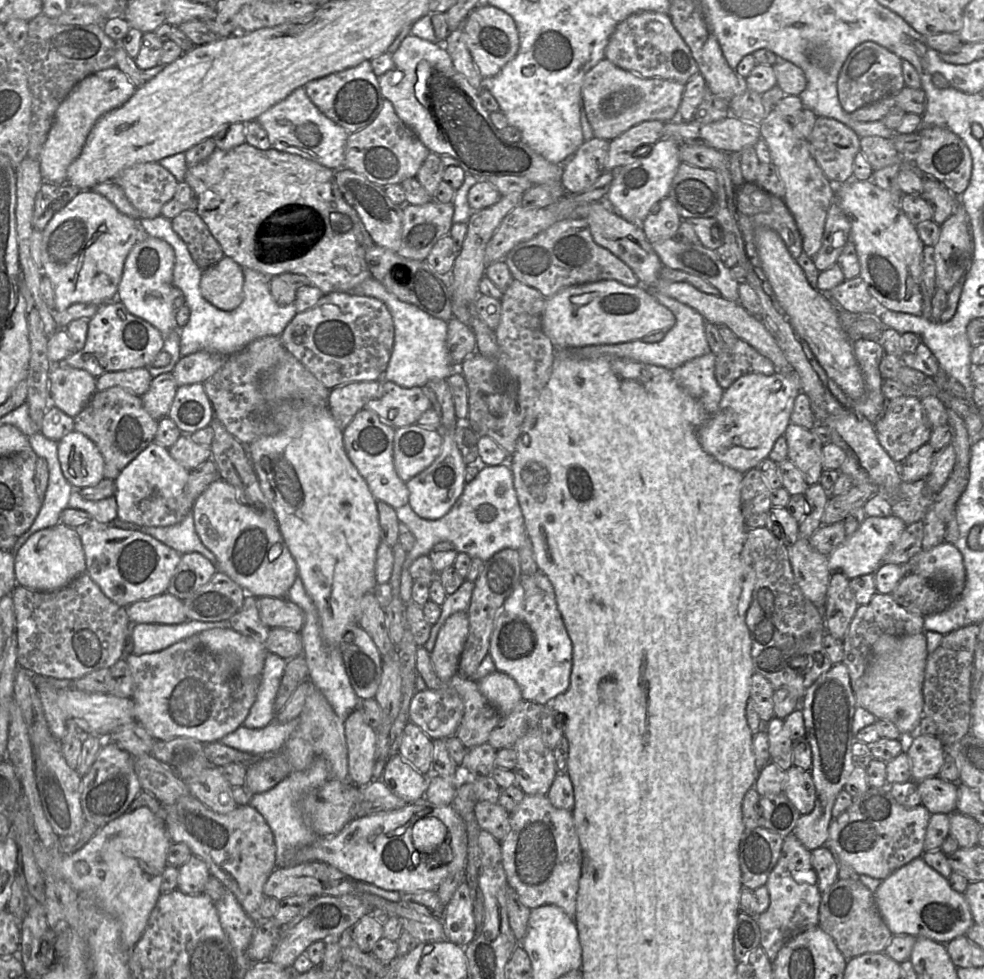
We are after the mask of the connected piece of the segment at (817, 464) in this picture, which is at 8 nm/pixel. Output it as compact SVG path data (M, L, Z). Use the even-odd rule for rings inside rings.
M789 423L784 436L788 445L788 459L799 469L810 486L819 483L824 470L823 445L811 430Z

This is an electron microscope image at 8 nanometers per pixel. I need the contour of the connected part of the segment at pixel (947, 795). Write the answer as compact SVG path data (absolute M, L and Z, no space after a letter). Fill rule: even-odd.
M939 776L929 777L917 783L921 796L921 805L931 814L943 813L951 815L957 808L957 783L941 779Z

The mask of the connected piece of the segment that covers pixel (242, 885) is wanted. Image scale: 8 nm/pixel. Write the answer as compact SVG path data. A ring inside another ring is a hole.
M191 794L179 798L174 804L172 804L169 807L166 807L166 810L167 816L165 819L165 825L172 843L183 843L187 845L190 848L193 855L201 858L207 863L211 875L216 877L223 884L226 890L229 890L234 894L237 901L250 918L252 918L256 922L264 921L260 920L259 918L259 909L264 898L263 887L272 871L276 869L276 846L274 835L264 817L254 807L250 805L244 806L237 805L236 808L233 809L231 812L220 814L206 807L203 803L201 803L197 798L192 796Z

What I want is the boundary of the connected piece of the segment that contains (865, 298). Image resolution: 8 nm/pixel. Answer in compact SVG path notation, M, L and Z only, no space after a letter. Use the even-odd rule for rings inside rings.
M861 276L844 280L841 284L831 289L831 295L844 309L850 312L874 313L879 316L879 310L884 308L880 305L878 300L870 294L867 284Z

